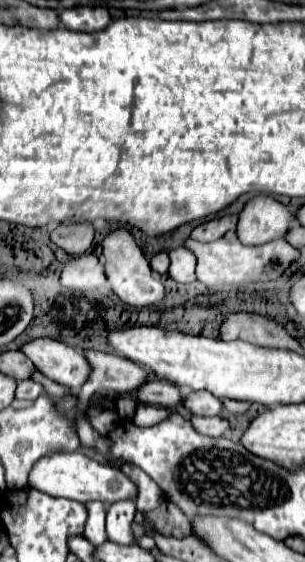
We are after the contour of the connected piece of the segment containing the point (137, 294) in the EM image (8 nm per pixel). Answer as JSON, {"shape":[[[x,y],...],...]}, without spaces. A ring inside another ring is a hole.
{"shape":[[[116,230],[110,236],[106,236],[104,242],[102,242],[102,252],[104,252],[104,258],[106,258],[108,282],[114,290],[114,294],[124,304],[142,310],[142,308],[150,308],[154,304],[160,304],[166,298],[166,288],[160,280],[160,276],[152,272],[146,256],[142,254],[142,250],[138,248],[138,244],[134,242],[134,238],[128,230]]]}

